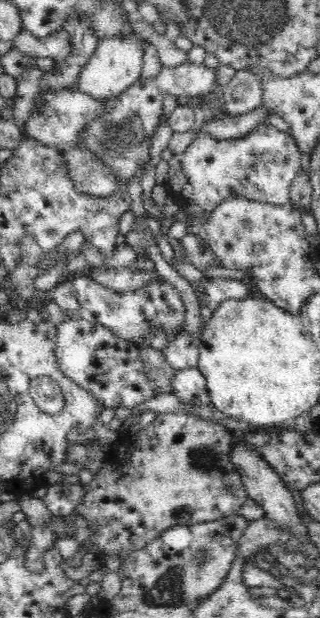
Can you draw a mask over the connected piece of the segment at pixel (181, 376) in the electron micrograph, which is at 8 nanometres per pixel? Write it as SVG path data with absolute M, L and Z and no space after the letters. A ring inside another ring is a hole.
M198 367L175 371L171 381L171 393L176 395L182 403L190 403L198 407L210 403L204 376Z

